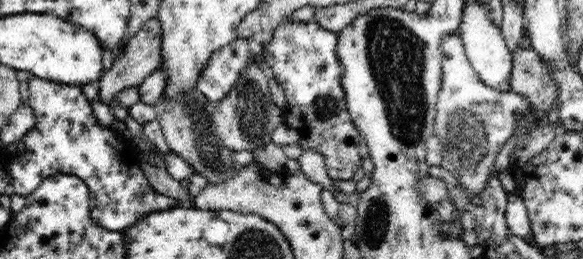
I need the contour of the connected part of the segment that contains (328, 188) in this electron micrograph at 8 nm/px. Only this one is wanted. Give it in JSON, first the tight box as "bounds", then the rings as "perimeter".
{"bounds":[297,151,340,205],"perimeter":[[[303,151],[298,155],[297,162],[301,171],[312,183],[317,183],[323,190],[320,192],[320,199],[324,205],[340,205],[332,197],[331,191],[337,189],[333,184],[333,179],[327,174],[323,158],[315,151]]]}

